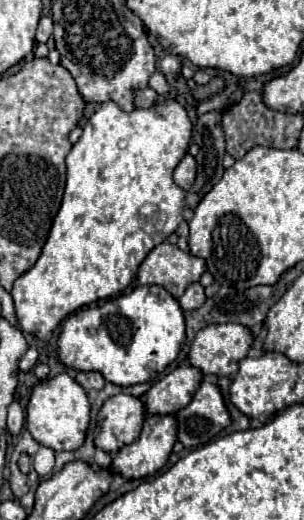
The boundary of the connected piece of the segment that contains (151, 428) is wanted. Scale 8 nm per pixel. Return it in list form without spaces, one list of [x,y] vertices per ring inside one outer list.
[[[147,416],[145,424],[141,428],[141,434],[133,444],[123,446],[111,460],[111,472],[119,474],[129,480],[141,480],[151,474],[155,474],[169,458],[171,448],[175,444],[175,432],[177,432],[177,420],[175,416]]]

